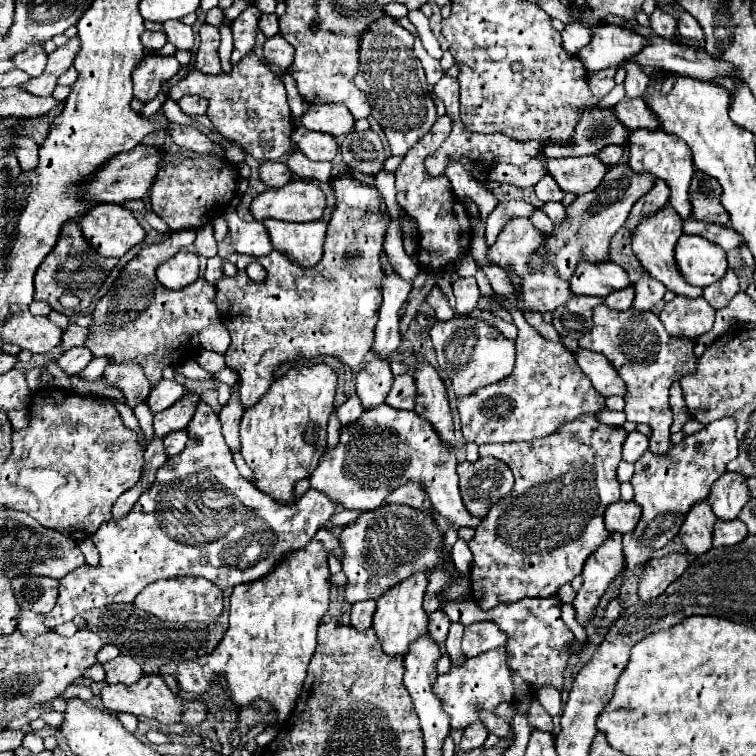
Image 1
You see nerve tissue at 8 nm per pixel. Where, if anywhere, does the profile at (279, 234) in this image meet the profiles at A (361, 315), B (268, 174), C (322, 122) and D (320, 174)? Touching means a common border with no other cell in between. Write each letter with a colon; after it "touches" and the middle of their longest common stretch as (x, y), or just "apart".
A: touches (298, 263)
B: apart
C: apart
D: apart

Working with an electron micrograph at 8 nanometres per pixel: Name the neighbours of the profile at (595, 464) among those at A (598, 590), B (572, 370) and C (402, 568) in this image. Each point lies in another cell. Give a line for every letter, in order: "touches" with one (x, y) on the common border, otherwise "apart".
A: touches (592, 553)
B: touches (538, 436)
C: touches (470, 584)

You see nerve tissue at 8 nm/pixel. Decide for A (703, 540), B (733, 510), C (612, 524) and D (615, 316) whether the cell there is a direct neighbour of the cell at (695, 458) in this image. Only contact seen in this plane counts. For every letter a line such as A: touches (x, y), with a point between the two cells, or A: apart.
A: touches (687, 514)
B: touches (712, 483)
C: touches (639, 518)
D: touches (660, 456)

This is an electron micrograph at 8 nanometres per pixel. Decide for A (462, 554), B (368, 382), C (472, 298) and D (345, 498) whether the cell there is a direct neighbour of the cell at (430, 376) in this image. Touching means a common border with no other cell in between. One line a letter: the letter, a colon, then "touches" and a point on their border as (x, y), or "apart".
A: apart
B: apart
C: apart
D: touches (433, 427)

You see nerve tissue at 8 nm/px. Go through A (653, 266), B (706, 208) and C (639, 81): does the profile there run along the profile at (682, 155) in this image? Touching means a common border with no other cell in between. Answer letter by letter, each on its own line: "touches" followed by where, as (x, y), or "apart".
A: touches (676, 212)
B: touches (688, 194)
C: apart

